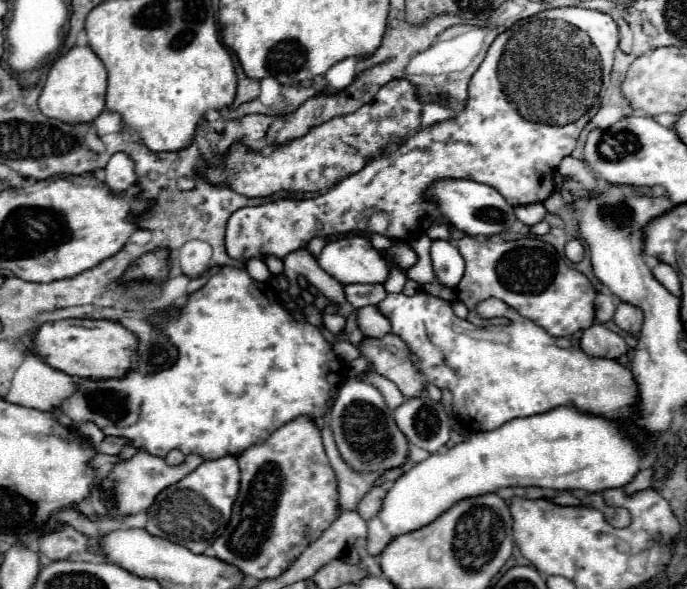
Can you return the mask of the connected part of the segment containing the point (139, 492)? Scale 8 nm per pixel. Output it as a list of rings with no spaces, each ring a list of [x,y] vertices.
[[[140,451],[140,453],[136,453],[132,459],[114,465],[114,467],[110,469],[108,477],[102,481],[102,485],[104,485],[106,489],[114,489],[118,507],[116,507],[112,513],[108,513],[108,515],[104,515],[104,517],[100,517],[100,519],[114,517],[114,515],[132,515],[132,513],[146,511],[146,509],[154,503],[156,495],[158,495],[162,489],[166,489],[168,485],[172,485],[172,483],[184,479],[184,477],[186,477],[188,473],[192,473],[202,461],[204,461],[204,459],[202,459],[200,455],[188,455],[188,457],[184,459],[184,463],[180,463],[180,465],[176,465],[176,467],[170,467],[170,465],[166,465],[166,461],[164,461],[162,457],[154,457],[154,455],[146,453],[146,451]]]

